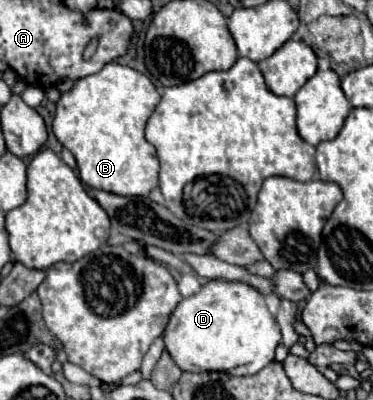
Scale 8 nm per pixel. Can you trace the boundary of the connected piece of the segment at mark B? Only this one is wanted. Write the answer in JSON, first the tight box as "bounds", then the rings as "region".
{"bounds":[52,63,160,197],"region":[[[120,63],[104,65],[102,71],[82,77],[80,81],[74,83],[74,87],[68,93],[62,93],[60,101],[56,103],[52,129],[58,141],[72,151],[84,185],[126,197],[146,197],[152,189],[158,187],[160,165],[156,159],[156,149],[144,137],[146,121],[150,119],[158,103],[160,103],[160,93],[156,91],[154,83],[144,73]]]}

